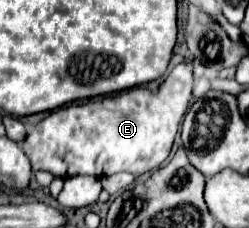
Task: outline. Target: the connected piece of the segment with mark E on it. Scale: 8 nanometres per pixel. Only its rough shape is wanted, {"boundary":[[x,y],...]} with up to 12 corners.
{"boundary":[[192,67],[54,109],[22,149],[54,179],[168,157]]}

